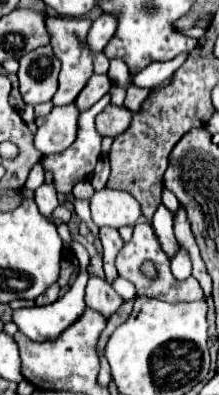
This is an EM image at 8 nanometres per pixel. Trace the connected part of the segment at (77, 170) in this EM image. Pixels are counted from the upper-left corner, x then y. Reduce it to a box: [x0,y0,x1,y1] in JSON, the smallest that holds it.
[40,94,110,194]

